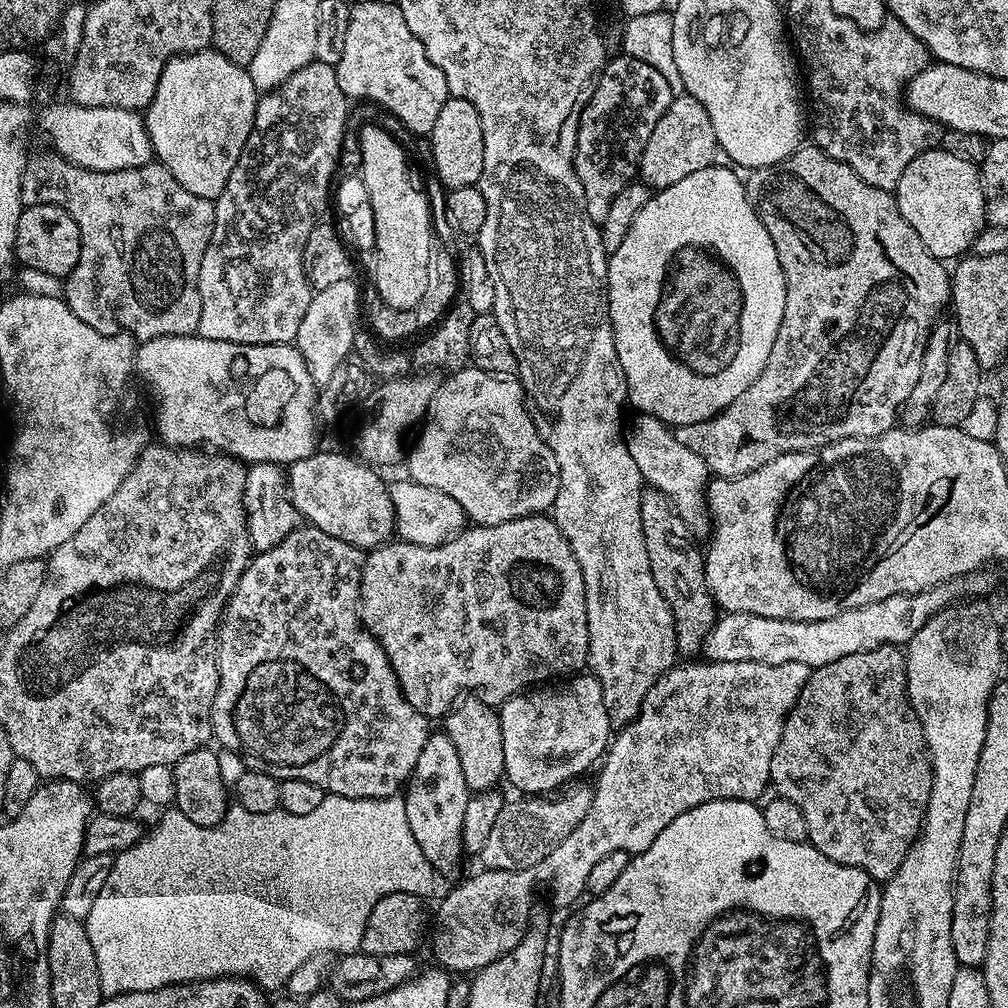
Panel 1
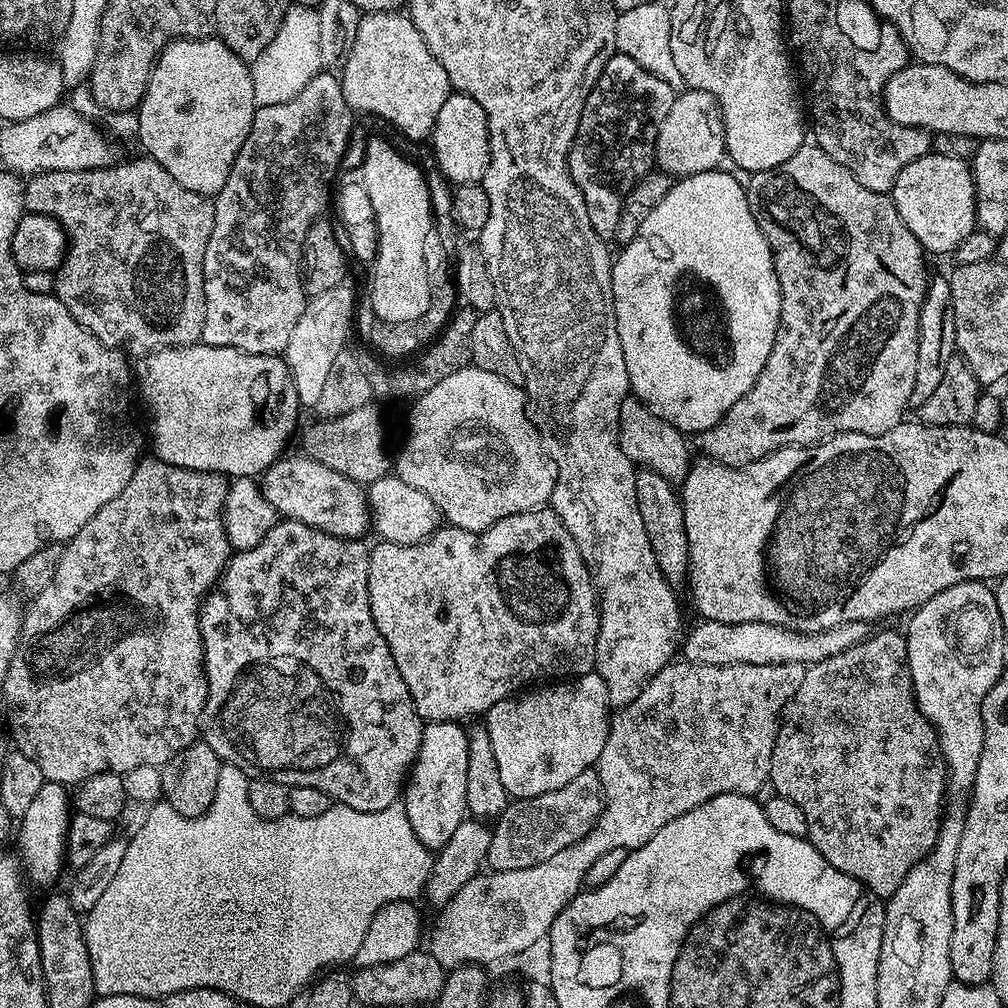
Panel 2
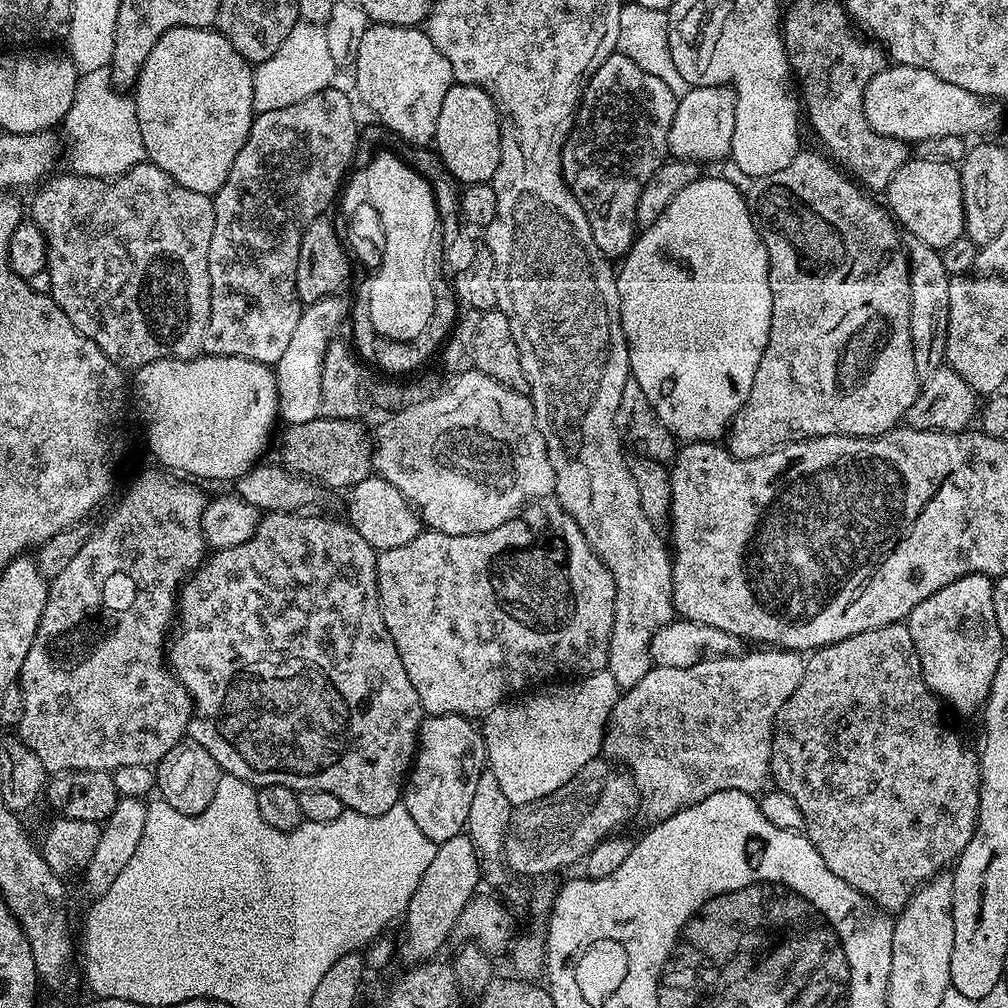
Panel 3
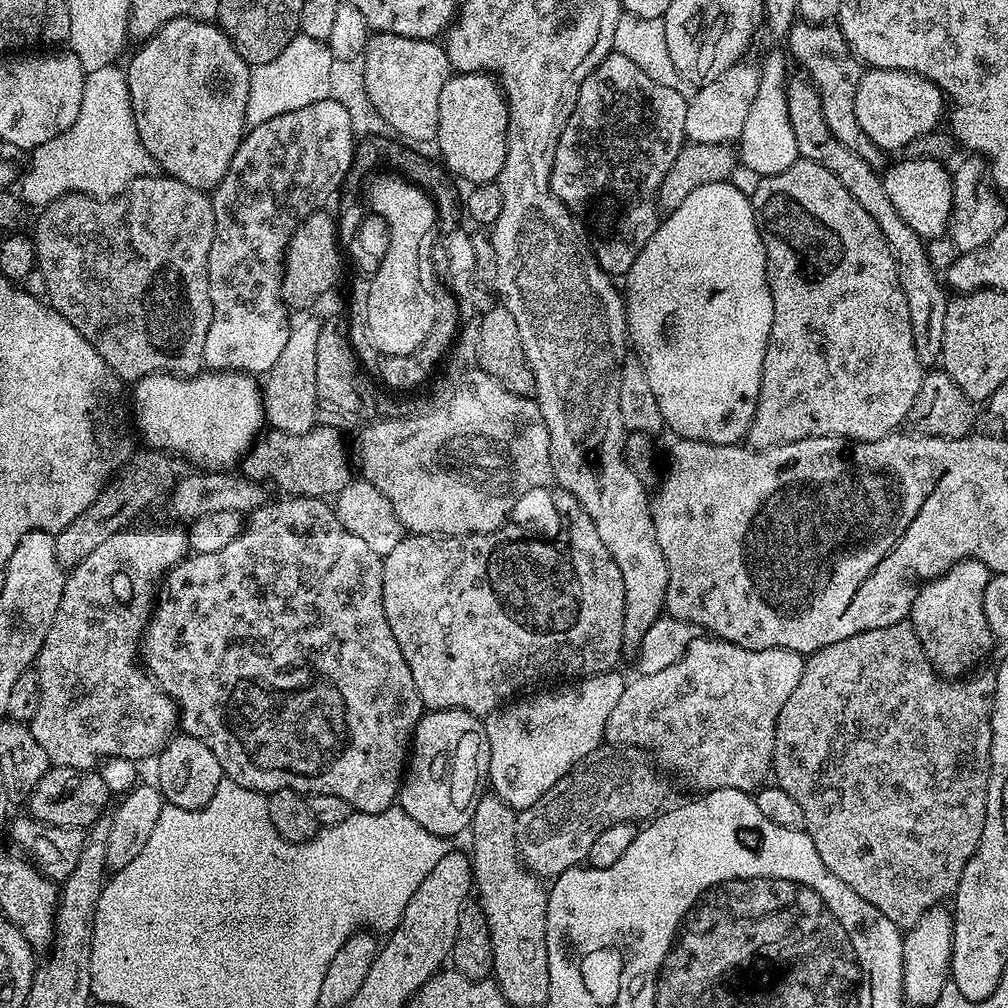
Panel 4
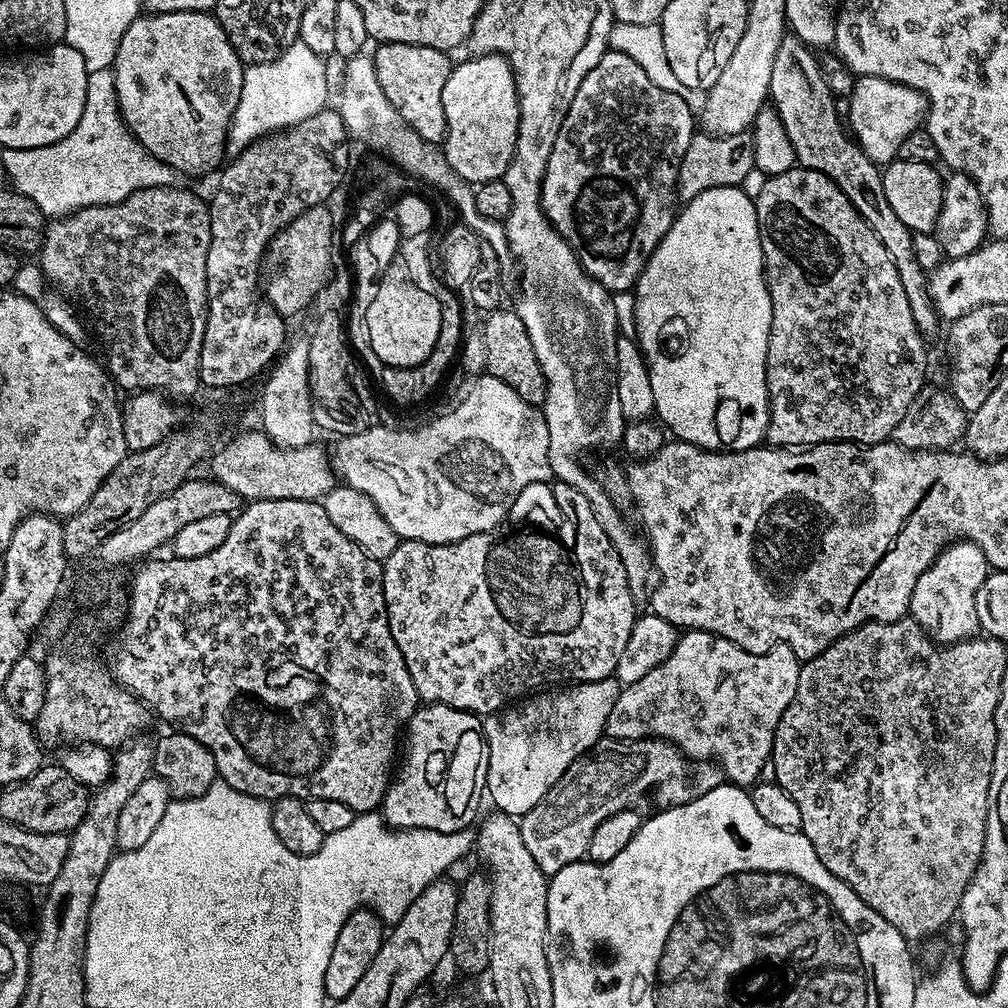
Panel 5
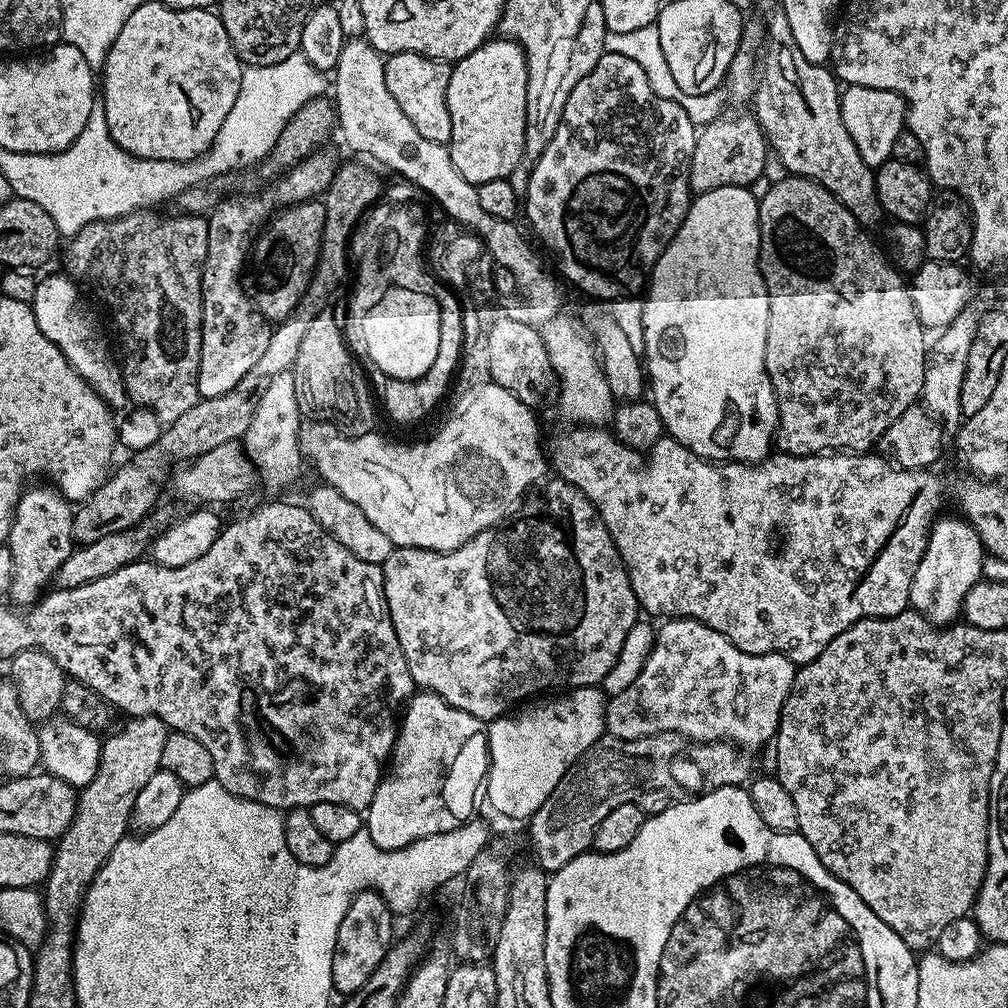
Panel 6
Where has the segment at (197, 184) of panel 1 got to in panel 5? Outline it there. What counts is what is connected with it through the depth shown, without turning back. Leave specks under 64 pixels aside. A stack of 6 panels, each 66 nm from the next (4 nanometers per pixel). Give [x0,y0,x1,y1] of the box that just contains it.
[114,12,245,176]

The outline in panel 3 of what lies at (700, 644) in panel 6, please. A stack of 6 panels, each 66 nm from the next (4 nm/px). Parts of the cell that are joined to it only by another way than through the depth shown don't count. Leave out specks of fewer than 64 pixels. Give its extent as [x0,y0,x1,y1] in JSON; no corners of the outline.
[602,650,806,822]

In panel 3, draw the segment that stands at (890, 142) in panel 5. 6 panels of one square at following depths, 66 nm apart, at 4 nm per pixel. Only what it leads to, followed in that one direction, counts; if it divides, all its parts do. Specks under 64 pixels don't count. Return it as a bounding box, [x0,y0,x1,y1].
[864,63,1000,142]

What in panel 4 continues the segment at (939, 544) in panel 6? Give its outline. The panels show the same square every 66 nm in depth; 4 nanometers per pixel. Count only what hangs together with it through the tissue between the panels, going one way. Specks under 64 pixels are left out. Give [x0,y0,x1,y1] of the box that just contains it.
[910,559,994,678]

